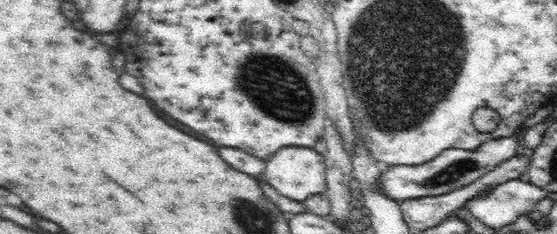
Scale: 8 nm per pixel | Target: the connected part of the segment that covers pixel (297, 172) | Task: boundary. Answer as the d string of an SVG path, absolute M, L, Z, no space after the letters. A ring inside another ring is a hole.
M282 147L277 153L270 156L264 175L261 176L268 185L271 185L286 197L303 202L310 195L324 194L326 189L326 164L323 155L314 148Z

